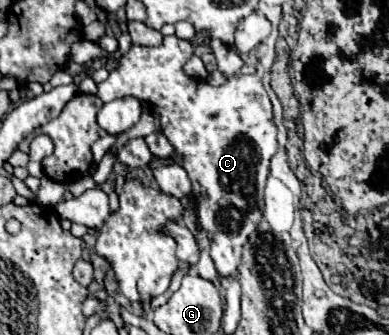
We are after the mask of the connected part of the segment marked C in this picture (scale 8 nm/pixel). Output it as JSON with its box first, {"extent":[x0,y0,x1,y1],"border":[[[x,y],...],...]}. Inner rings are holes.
{"extent":[97,33,277,279],"border":[[[205,33],[195,35],[193,39],[177,39],[175,35],[165,37],[163,45],[159,47],[143,47],[143,45],[131,45],[131,49],[119,59],[117,67],[109,71],[109,79],[99,83],[97,97],[103,103],[109,103],[113,99],[121,99],[127,95],[133,95],[145,103],[151,105],[153,113],[161,119],[161,131],[173,145],[175,155],[181,159],[175,161],[159,159],[157,163],[149,163],[151,169],[157,169],[161,165],[179,165],[187,171],[191,183],[193,183],[193,195],[197,205],[197,221],[207,231],[207,237],[211,241],[211,259],[215,263],[215,269],[221,277],[233,277],[237,279],[237,267],[241,263],[241,251],[247,243],[249,235],[257,229],[263,209],[265,209],[265,181],[269,177],[269,159],[277,153],[277,127],[273,123],[273,111],[267,91],[263,89],[263,83],[257,75],[235,75],[227,81],[223,87],[211,87],[205,79],[193,79],[183,73],[183,65],[193,57],[193,49],[199,43],[207,43]]]}

